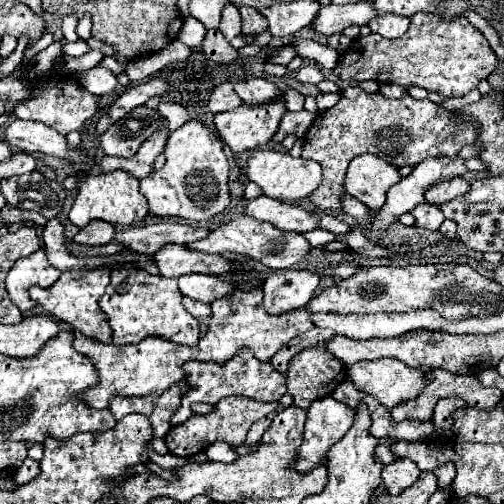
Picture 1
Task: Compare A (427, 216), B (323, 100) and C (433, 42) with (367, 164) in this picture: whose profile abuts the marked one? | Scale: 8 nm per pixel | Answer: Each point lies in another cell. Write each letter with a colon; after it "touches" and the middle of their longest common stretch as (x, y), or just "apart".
A: apart
B: apart
C: apart

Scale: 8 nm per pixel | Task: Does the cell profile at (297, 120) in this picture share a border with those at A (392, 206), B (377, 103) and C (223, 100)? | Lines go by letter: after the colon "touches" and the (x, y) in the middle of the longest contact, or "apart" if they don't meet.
A: apart
B: touches (308, 128)
C: apart

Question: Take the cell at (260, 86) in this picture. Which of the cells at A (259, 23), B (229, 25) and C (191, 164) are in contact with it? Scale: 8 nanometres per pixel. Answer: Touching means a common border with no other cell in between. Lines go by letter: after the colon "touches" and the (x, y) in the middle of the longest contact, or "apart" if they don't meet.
A: apart
B: apart
C: apart

